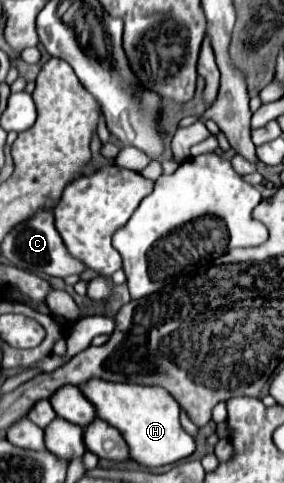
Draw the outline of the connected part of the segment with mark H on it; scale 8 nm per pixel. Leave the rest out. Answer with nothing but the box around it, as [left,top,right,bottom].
[81,381,195,467]

